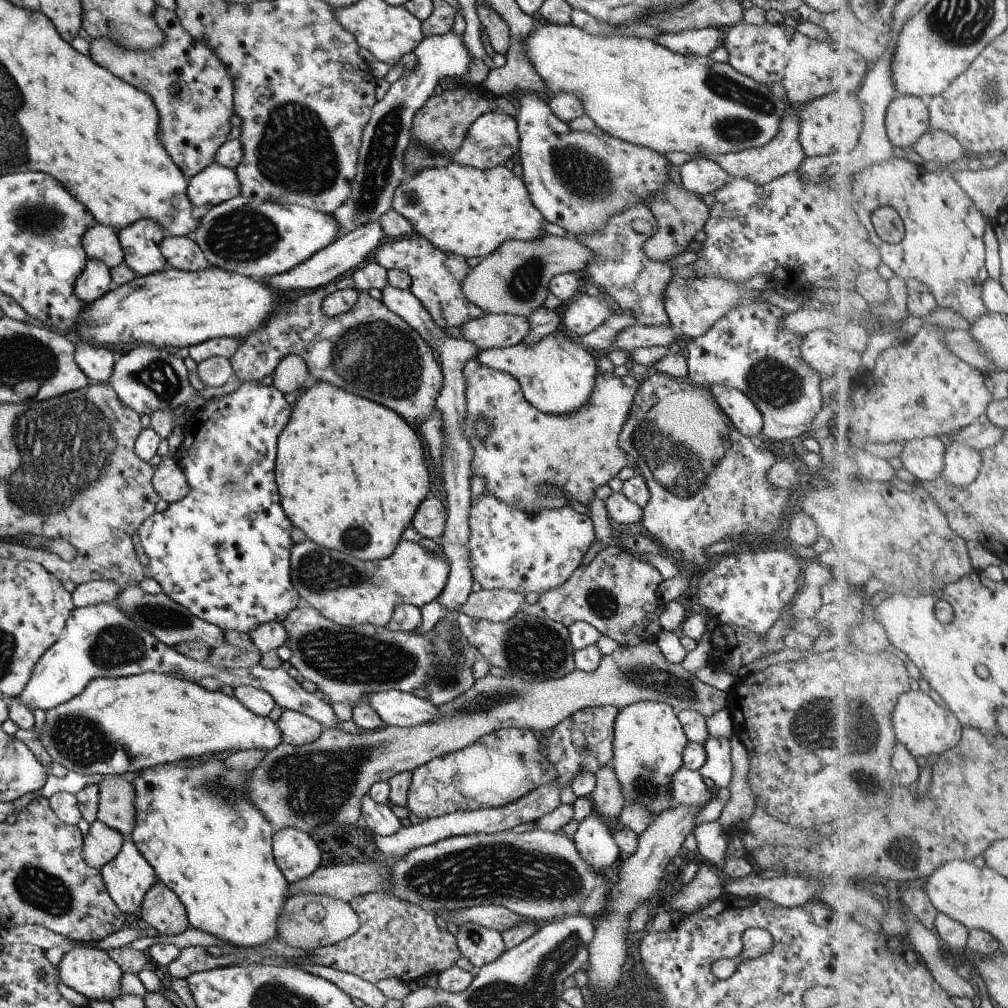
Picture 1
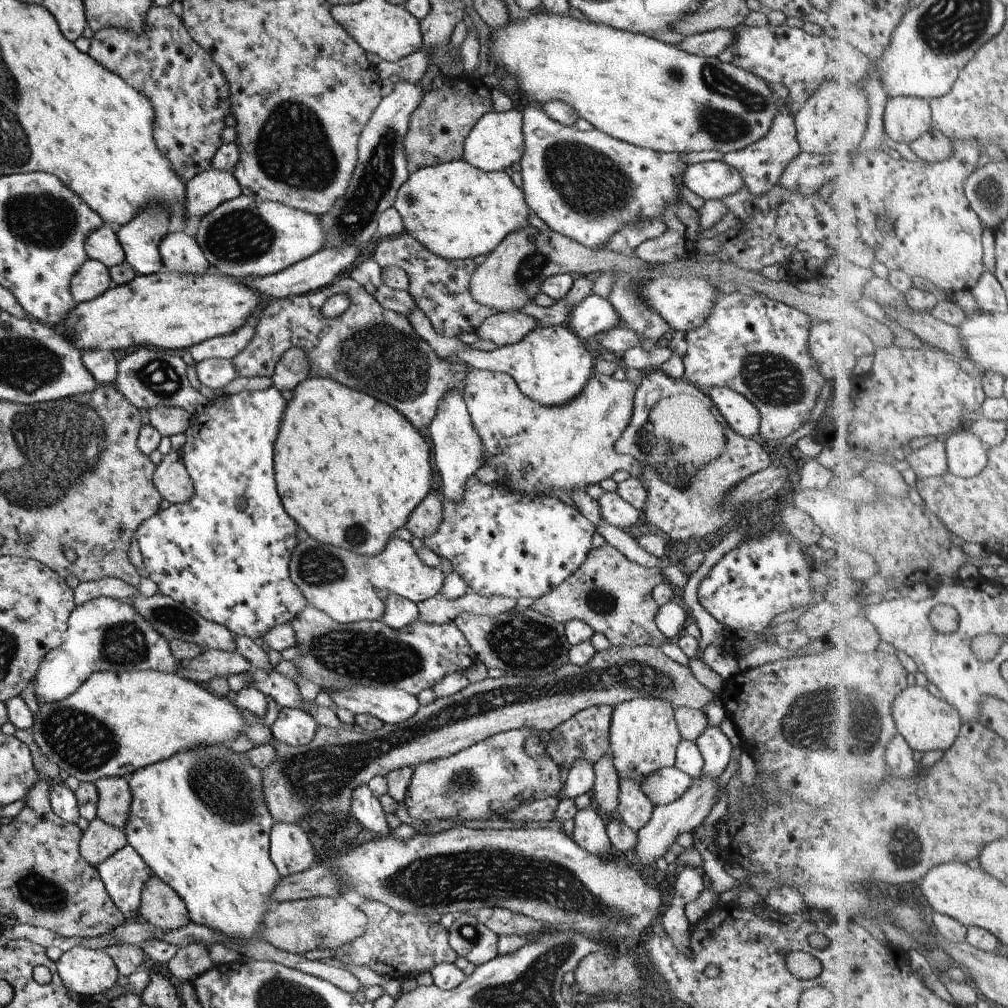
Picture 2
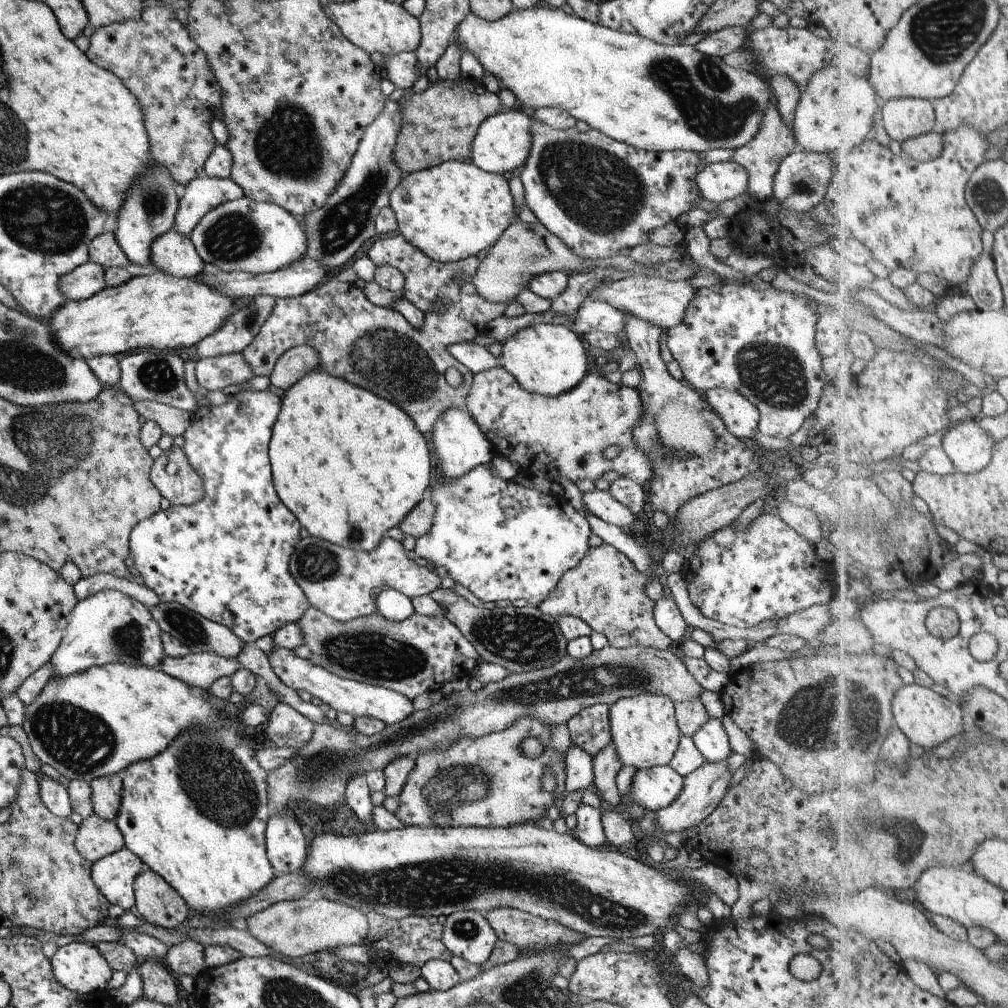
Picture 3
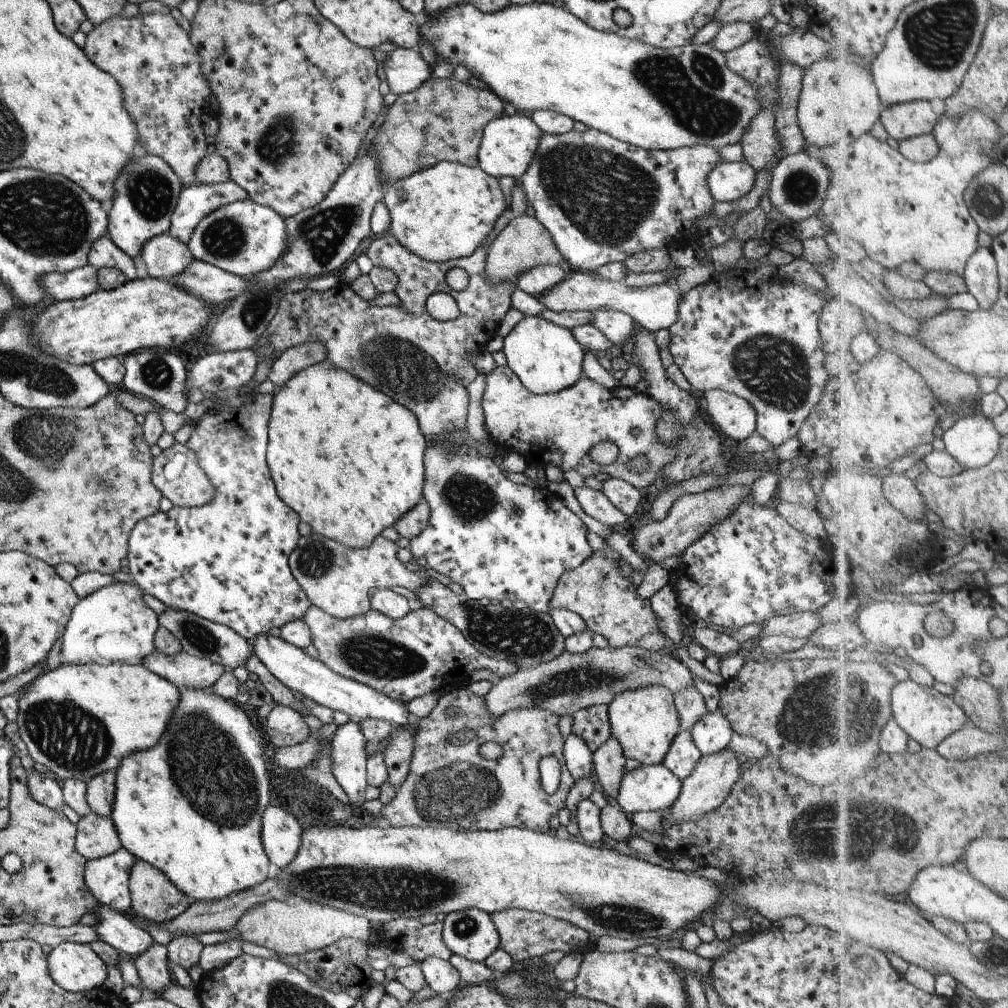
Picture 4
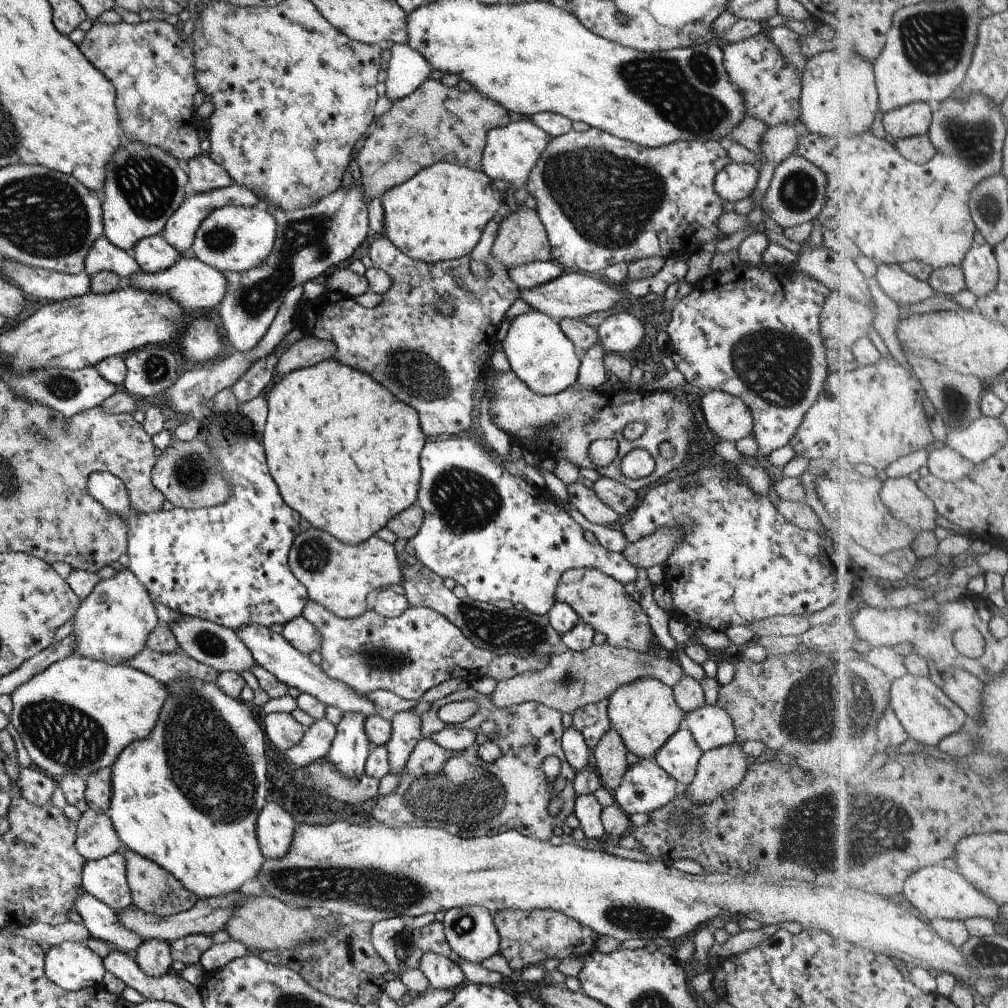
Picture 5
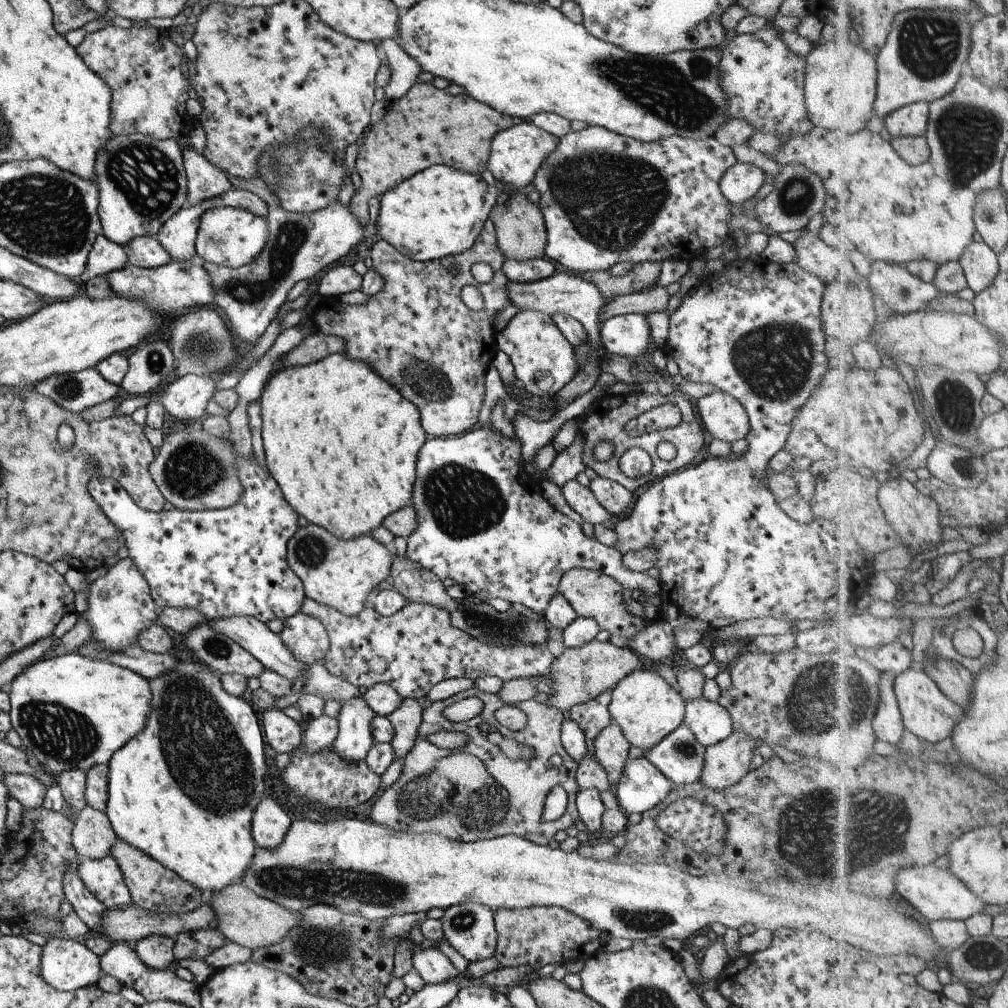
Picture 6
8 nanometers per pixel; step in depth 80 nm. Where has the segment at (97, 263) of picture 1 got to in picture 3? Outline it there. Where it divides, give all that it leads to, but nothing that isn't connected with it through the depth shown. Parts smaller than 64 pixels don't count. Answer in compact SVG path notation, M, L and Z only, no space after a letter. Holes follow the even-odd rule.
M87 261L71 272L65 273L57 281L59 294L67 301L82 301L105 288L103 268Z

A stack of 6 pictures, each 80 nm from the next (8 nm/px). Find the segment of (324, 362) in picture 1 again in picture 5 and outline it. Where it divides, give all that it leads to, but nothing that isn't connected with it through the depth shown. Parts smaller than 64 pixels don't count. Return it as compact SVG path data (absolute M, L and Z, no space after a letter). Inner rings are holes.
M492 219L487 221L477 244L469 254L434 263L410 259L397 250L387 237L382 236L369 245L367 252L372 266L386 272L391 279L391 286L380 294L381 302L371 308L365 308L346 294L323 291L316 298L305 300L297 306L294 331L333 342L336 346L333 359L368 374L394 394L395 398L416 410L424 436L459 436L460 432L469 430L473 418L471 396L475 384L491 370L489 358L494 352L498 325L504 320L505 311L518 298L518 287L508 277L507 268L491 254L497 227L498 224ZM471 260L483 262L488 266L491 270L488 280L484 282L474 278L469 271ZM438 301L450 303L452 309L448 315L441 314L434 305Z

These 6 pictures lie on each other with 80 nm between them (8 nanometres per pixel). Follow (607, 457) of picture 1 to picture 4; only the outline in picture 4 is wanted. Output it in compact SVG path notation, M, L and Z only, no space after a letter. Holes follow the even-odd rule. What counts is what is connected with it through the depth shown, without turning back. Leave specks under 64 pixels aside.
M495 366L485 375L481 410L489 442L501 446L508 453L517 452L523 457L526 466L531 464L543 469L547 465L554 465L559 468L560 472L575 470L582 477L593 477L598 472L602 472L612 479L624 480L637 490L641 490L651 483L657 483L661 476L660 470L676 457L676 445L673 440L662 443L656 434L656 422L664 412L660 402L649 397L648 393L635 392L634 389L622 387L619 384L610 390L581 376L569 388L556 393L534 395L521 384L509 367ZM633 429L637 429L637 435L632 434ZM601 441L613 442L618 448L616 460L609 465L594 464L587 455L591 446ZM637 455L643 455L648 460L648 469L643 473L633 473L628 470L627 463Z

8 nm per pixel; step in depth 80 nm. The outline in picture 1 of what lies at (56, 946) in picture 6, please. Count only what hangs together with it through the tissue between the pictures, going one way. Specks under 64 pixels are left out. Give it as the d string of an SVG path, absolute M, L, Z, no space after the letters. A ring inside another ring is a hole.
M95 946L73 947L68 951L64 951L62 959L56 965L59 980L65 985L69 986L83 994L89 1001L109 1001L119 995L119 982L121 982L121 969L107 954L107 951L98 949Z

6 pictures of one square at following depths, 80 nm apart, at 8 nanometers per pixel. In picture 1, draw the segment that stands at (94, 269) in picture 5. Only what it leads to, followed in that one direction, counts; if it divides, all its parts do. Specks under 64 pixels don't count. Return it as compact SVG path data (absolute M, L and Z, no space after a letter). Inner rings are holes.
M95 224L81 237L81 246L87 259L97 259L108 268L120 265L124 258L116 232L110 226Z

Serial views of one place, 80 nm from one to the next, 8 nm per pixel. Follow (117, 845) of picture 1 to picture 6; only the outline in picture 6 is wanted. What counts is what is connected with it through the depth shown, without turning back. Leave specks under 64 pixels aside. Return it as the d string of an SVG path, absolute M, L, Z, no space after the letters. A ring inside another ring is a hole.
M85 805L73 820L71 844L79 859L102 859L109 855L116 834L104 812Z

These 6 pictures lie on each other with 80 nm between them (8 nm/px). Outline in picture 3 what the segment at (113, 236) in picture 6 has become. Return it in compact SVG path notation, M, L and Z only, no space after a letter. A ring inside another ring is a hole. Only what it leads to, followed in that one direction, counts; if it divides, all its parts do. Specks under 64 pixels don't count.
M159 163L149 165L133 182L122 200L122 209L115 217L115 230L111 233L130 263L150 264L149 247L155 238L171 229L178 205L180 188L168 170Z

